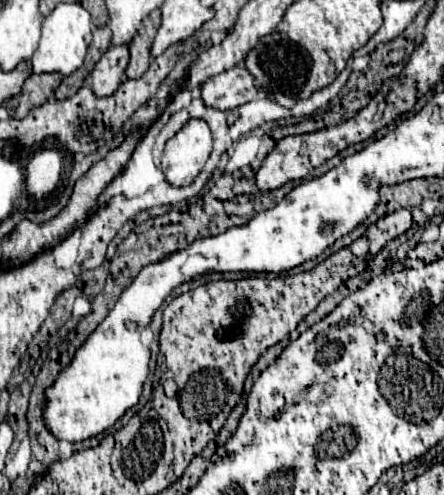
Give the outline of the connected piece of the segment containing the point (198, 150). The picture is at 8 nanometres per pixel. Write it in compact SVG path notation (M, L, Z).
M189 120L167 144L161 170L173 186L189 186L211 154L211 130L205 120Z

